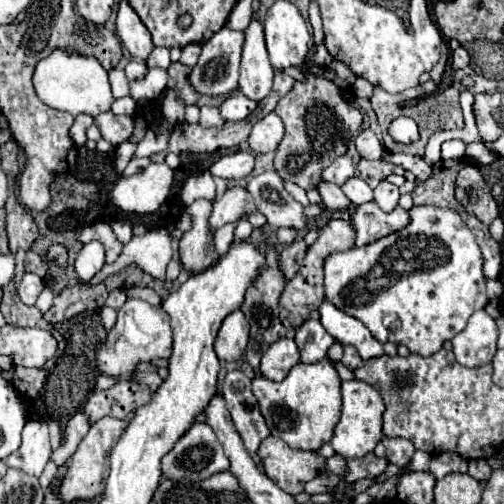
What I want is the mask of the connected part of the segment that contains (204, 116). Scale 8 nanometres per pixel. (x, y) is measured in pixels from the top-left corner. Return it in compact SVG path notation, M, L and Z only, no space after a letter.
M204 106L200 108L200 126L204 128L220 128L224 124L222 116L220 116L220 110L218 108L212 108L212 106Z

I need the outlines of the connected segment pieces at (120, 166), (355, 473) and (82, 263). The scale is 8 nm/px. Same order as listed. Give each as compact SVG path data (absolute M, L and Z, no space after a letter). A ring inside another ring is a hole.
M122 142L118 148L116 148L116 160L114 160L114 168L118 174L122 174L122 170L126 168L126 164L130 162L132 154L136 150L136 144L130 144L130 142Z
M366 454L358 460L348 460L348 468L350 468L350 472L346 476L346 482L356 482L360 478L374 480L376 476L380 476L386 470L386 458Z
M98 240L84 244L76 258L76 272L80 282L88 282L104 266L104 246Z

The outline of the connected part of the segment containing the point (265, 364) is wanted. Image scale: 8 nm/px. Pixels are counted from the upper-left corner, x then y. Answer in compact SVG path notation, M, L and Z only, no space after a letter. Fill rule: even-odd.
M280 338L278 342L274 342L274 346L268 348L268 352L262 356L262 364L260 364L260 372L270 378L280 382L282 378L286 378L286 374L290 372L292 366L296 366L300 362L300 354L298 354L298 346L294 340L290 338Z

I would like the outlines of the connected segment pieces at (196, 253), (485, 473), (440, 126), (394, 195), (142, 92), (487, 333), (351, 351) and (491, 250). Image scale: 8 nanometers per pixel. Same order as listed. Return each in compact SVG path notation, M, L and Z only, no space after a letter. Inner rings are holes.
M196 200L186 208L186 212L190 214L192 228L180 238L182 264L188 272L206 270L206 266L212 266L218 260L218 254L214 254L214 246L210 246L212 230L208 218L212 214L212 202Z
M477 459L469 461L468 473L480 482L488 482L492 468L488 466L485 459Z
M376 86L374 96L370 98L370 102L372 102L372 108L374 108L374 110L378 110L378 102L386 102L386 104L382 104L382 120L380 120L380 116L378 116L378 124L382 122L380 128L382 128L382 138L384 138L384 146L386 146L386 150L390 150L390 152L404 152L404 154L422 156L425 152L428 138L430 138L436 130L464 128L464 118L462 118L462 110L460 110L458 96L460 96L460 92L458 92L454 86L450 86L450 88L446 88L444 92L430 94L430 96L422 98L422 100L418 100L414 106L412 106L412 104L406 104L406 106L398 106L398 110L394 110L394 106L390 106L390 102L398 102L398 100L394 100L392 94L388 94L388 92L384 92L382 88ZM398 116L408 116L408 118L412 118L412 120L418 124L418 130L420 130L420 138L418 138L418 142L412 142L412 144L398 144L398 142L388 134L388 126L390 126L390 122L392 122L394 118L398 118Z
M380 184L374 188L374 202L384 210L390 212L398 206L398 190L382 190Z
M150 68L148 74L140 80L132 80L130 82L130 94L134 100L152 100L156 98L164 86L166 86L166 78L168 78L168 72L162 70L162 68Z
M476 310L470 316L468 326L452 338L456 360L468 368L490 364L496 354L496 340L496 320L486 310Z
M344 346L344 356L342 356L340 362L342 362L348 370L356 370L356 368L360 368L360 366L364 364L364 360L360 358L360 354L356 352L354 346Z
M468 214L466 226L472 230L472 234L476 236L476 242L482 250L482 260L484 260L484 276L486 278L498 278L500 274L500 264L502 264L502 248L500 244L488 234L488 228L474 216Z

